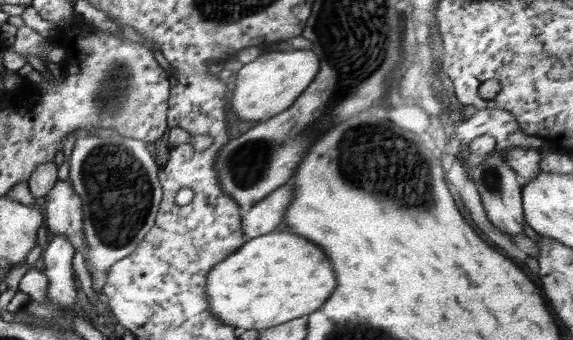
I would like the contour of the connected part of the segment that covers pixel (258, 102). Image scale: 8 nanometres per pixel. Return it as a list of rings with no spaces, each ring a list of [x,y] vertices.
[[[296,47],[283,52],[262,53],[238,71],[232,97],[232,109],[241,119],[270,119],[288,109],[294,100],[314,81],[320,69],[320,59],[306,47]]]

